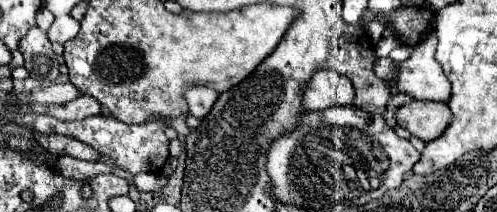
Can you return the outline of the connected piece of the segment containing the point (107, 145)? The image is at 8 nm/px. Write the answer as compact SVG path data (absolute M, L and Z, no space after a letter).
M36 114L32 128L34 128L34 132L44 134L44 136L50 136L50 134L72 136L72 138L92 146L94 150L98 150L102 156L112 158L120 168L124 168L132 174L138 174L138 172L158 174L168 158L168 138L164 136L164 130L166 130L164 120L152 120L152 122L146 122L140 126L130 126L108 114L98 114L98 116L90 116L84 120L76 120L76 122L62 122L50 114Z

